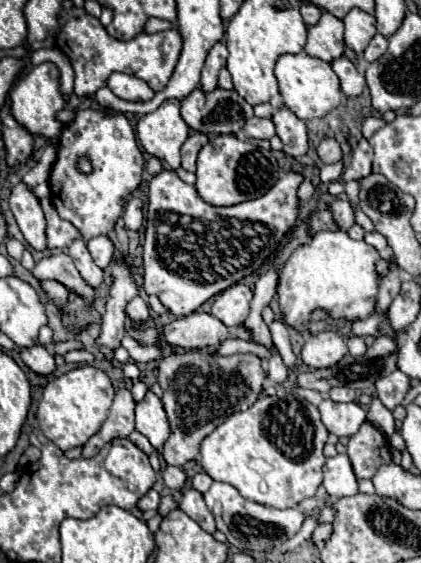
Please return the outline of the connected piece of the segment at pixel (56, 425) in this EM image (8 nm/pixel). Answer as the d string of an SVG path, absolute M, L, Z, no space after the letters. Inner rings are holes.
M80 366L50 380L44 386L44 394L36 410L36 420L40 424L42 434L52 440L60 450L84 446L86 440L90 440L90 436L94 436L104 424L114 394L116 390L110 378L94 366Z

